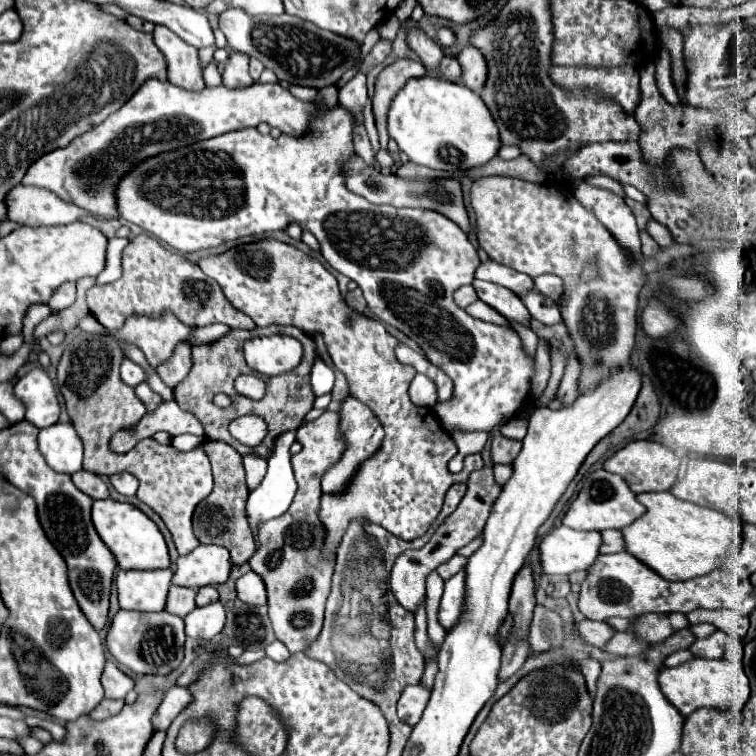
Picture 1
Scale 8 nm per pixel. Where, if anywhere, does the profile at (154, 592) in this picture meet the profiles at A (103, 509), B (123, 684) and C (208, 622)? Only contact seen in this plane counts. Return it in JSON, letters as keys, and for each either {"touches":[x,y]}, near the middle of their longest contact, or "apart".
{"A":{"touches":[144,569]},"B":"apart","C":"apart"}

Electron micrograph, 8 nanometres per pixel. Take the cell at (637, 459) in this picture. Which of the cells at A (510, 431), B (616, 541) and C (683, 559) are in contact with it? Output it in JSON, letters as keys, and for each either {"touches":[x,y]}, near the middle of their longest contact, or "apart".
{"A":"apart","B":"apart","C":{"touches":[653,491]}}

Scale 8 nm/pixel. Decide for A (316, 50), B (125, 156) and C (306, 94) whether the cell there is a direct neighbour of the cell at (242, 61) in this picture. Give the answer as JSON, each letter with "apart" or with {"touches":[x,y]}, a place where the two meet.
{"A":{"touches":[240,52]},"B":{"touches":[237,87]},"C":"apart"}

